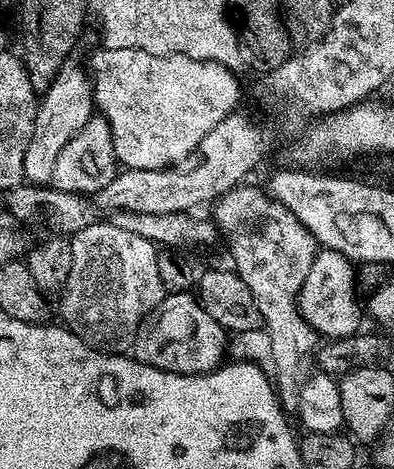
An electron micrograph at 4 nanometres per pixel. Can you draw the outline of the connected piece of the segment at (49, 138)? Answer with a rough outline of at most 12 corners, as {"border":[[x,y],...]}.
{"border":[[85,67],[41,93],[24,177],[49,185],[60,150],[95,115]]}

